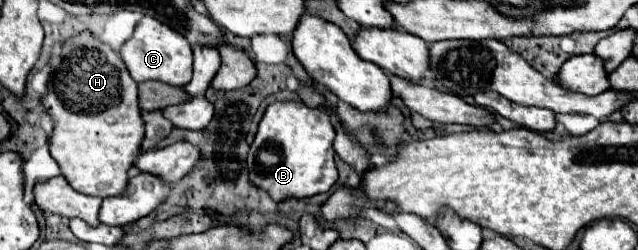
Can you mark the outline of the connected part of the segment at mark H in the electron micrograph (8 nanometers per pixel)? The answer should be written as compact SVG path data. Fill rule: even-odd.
M81 32L57 46L49 66L49 88L41 104L53 120L51 156L77 192L99 198L117 196L129 180L129 168L139 154L145 132L137 104L137 82L129 76L121 56L91 32Z

